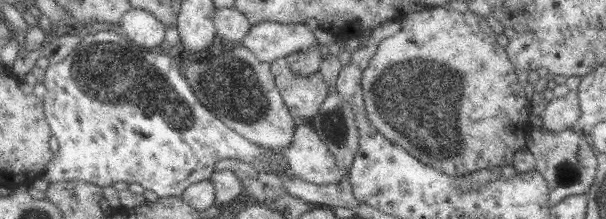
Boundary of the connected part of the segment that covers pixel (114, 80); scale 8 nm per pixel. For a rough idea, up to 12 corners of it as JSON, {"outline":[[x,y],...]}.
{"outline":[[82,32],[48,65],[45,184],[181,197],[216,162],[281,176],[179,64]]}

